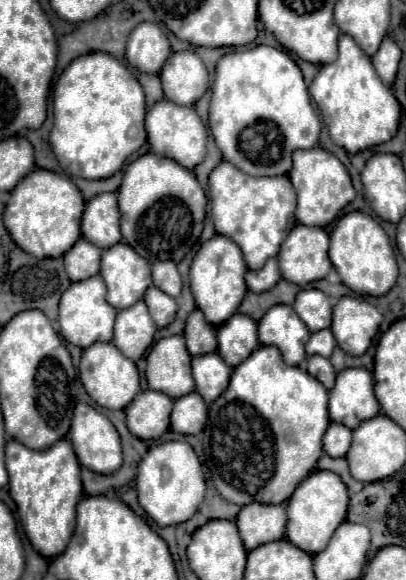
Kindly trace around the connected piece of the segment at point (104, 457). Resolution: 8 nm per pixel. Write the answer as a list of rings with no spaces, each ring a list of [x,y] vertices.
[[[77,404],[69,428],[69,440],[73,444],[73,450],[79,458],[79,464],[101,474],[111,474],[121,468],[123,464],[123,454],[121,454],[121,440],[115,430],[115,426],[109,422],[107,416],[99,414],[93,406],[89,404]]]

